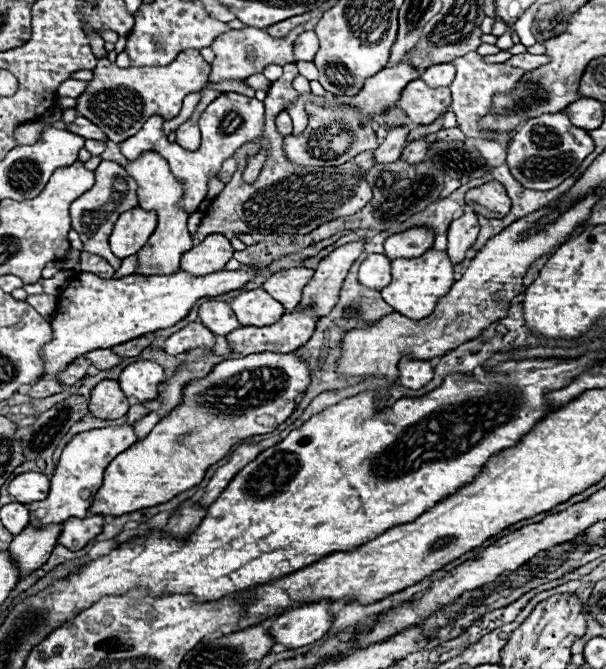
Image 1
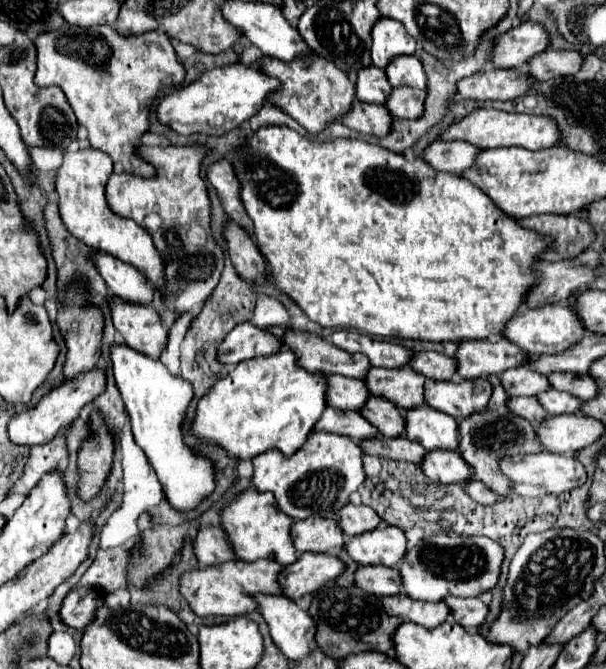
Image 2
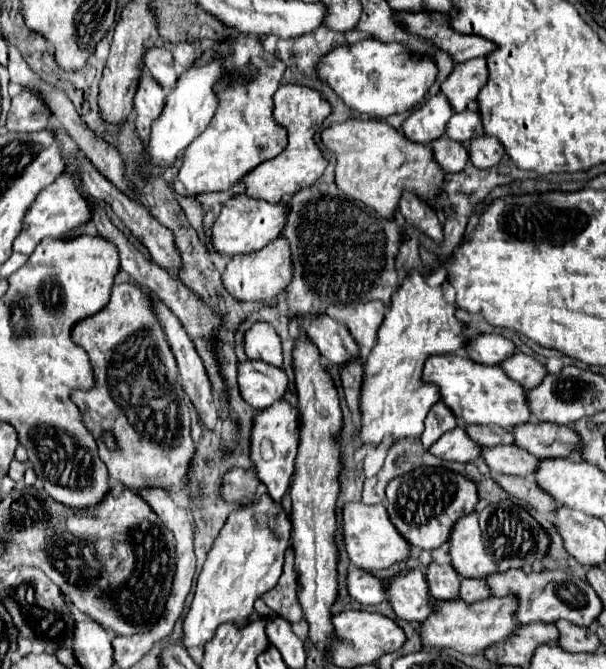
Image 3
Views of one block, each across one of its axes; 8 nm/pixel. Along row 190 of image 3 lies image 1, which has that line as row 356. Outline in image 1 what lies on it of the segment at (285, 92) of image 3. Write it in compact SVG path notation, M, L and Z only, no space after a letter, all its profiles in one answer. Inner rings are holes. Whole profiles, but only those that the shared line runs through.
M260 352L216 364L208 376L184 386L182 404L160 418L144 440L108 464L90 514L130 514L164 504L176 494L200 484L206 470L222 460L238 440L268 434L282 424L294 412L296 398L308 384L310 372L306 362L300 362L294 354ZM266 416L270 416L272 422L264 422Z

